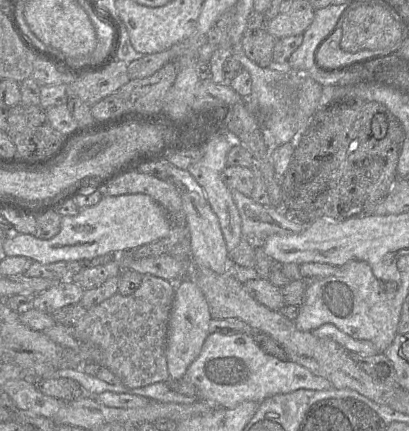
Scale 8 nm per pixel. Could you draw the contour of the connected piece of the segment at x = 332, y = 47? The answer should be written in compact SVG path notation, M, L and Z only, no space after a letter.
M345 17L340 18L332 36L322 42L315 55L315 64L326 70L339 70L355 62L373 57L384 50L363 50L349 53L342 50L340 46L342 38L342 27Z

